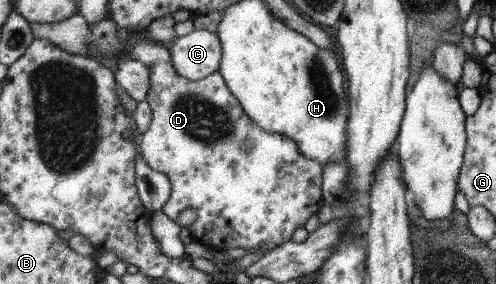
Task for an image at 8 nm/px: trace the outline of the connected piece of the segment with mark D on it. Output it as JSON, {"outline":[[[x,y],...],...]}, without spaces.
{"outline":[[[124,34],[126,40],[120,42],[120,54],[148,64],[150,70],[151,90],[145,100],[151,106],[152,122],[148,132],[140,135],[140,152],[152,170],[166,174],[170,180],[171,194],[162,212],[178,222],[185,208],[196,210],[198,218],[188,230],[198,244],[212,250],[242,248],[265,255],[292,240],[294,230],[302,228],[312,212],[318,210],[322,198],[322,164],[302,156],[294,140],[256,126],[219,71],[202,80],[188,80],[176,72],[169,46],[152,41],[148,34]]]}

